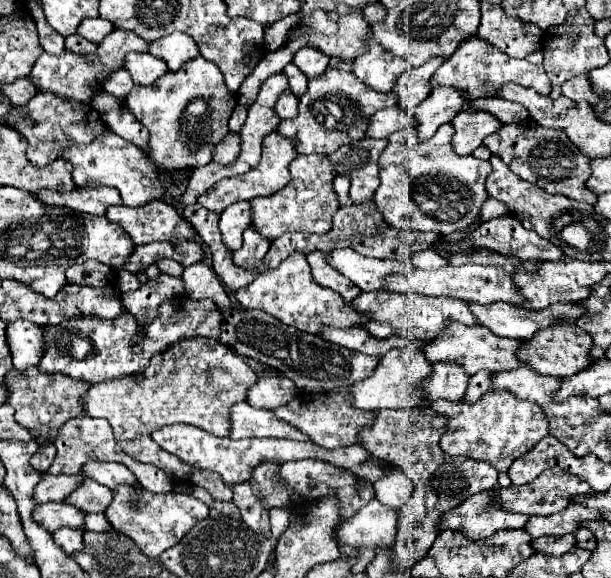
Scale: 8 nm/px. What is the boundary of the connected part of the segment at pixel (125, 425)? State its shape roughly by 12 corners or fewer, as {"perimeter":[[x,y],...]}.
{"perimeter":[[203,336],[143,376],[93,384],[89,416],[177,484],[229,502],[233,488],[161,450],[151,432],[191,424],[227,438],[255,370]]}

